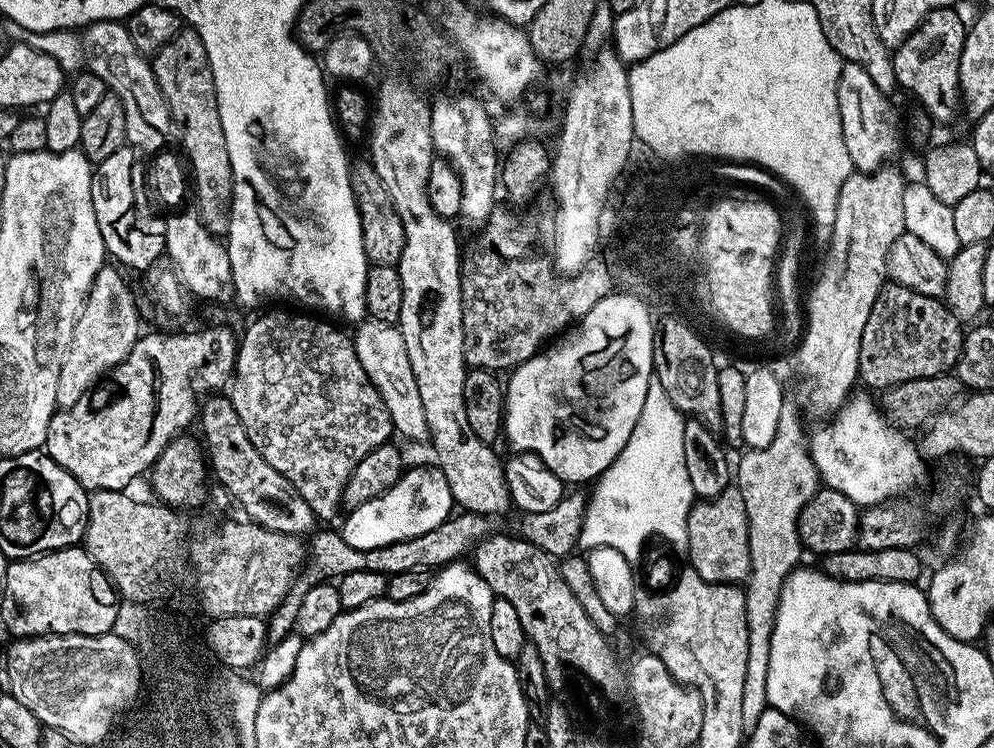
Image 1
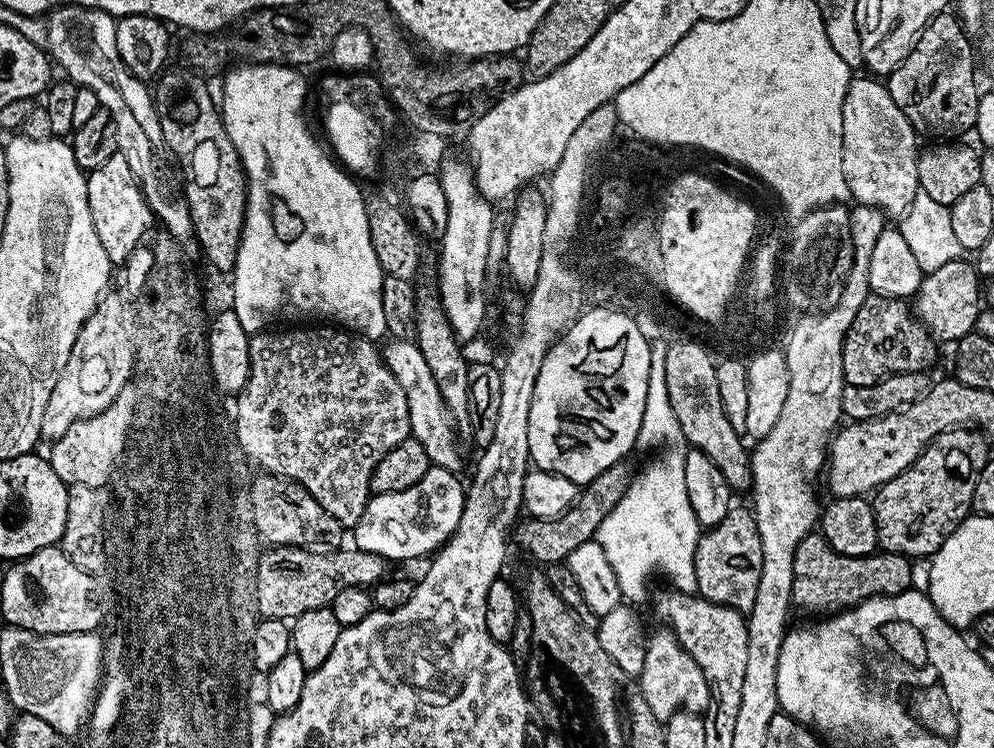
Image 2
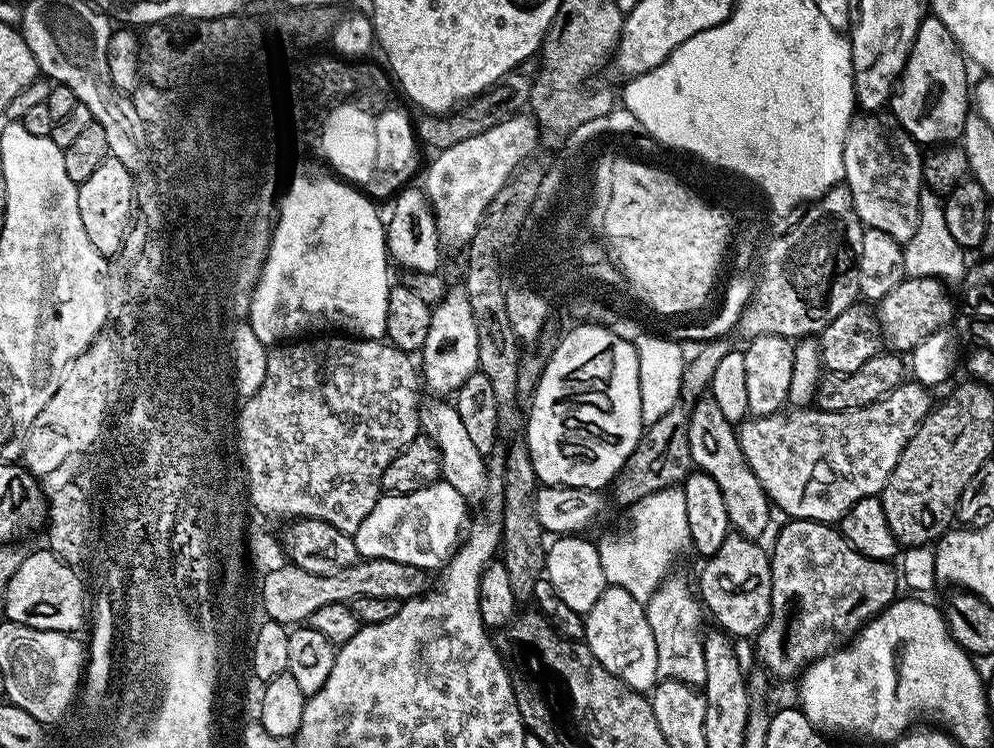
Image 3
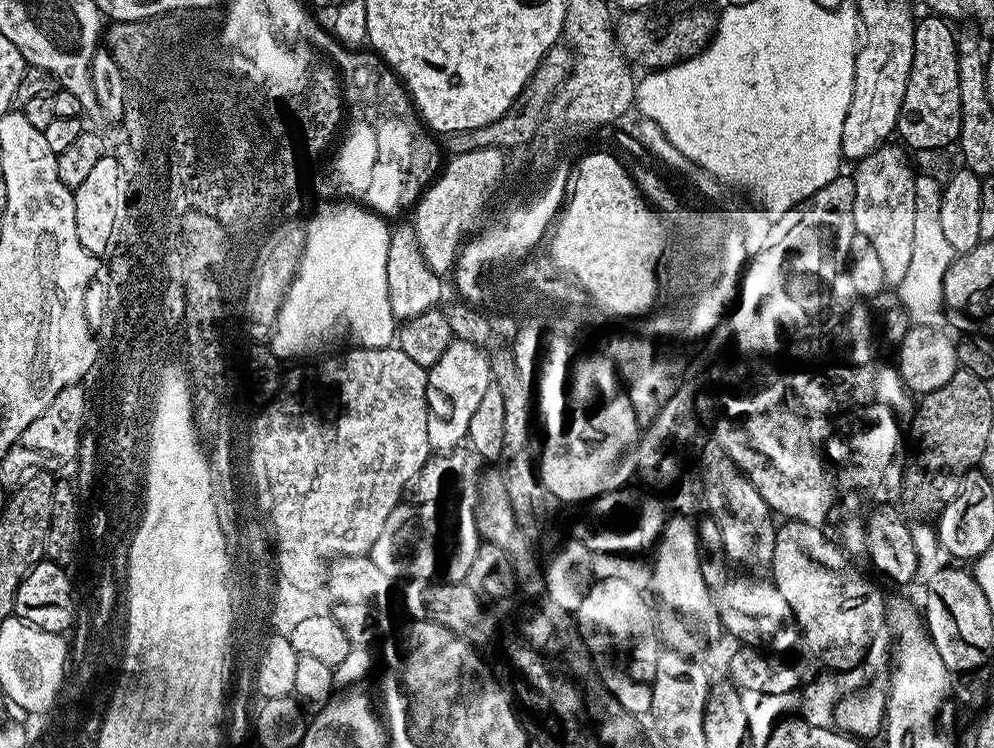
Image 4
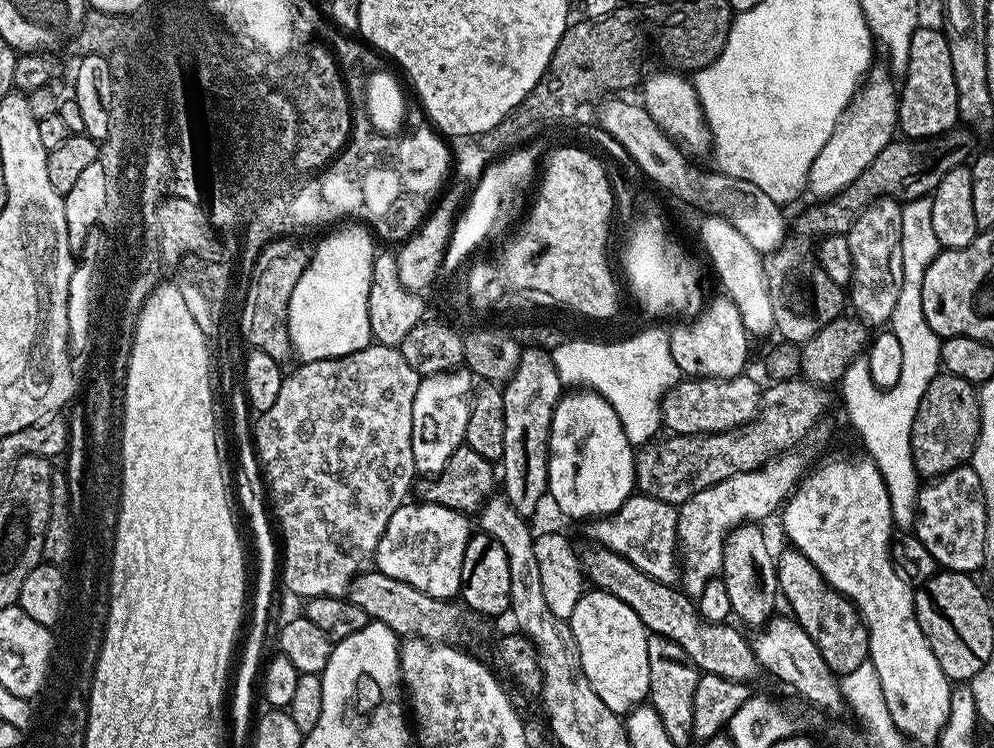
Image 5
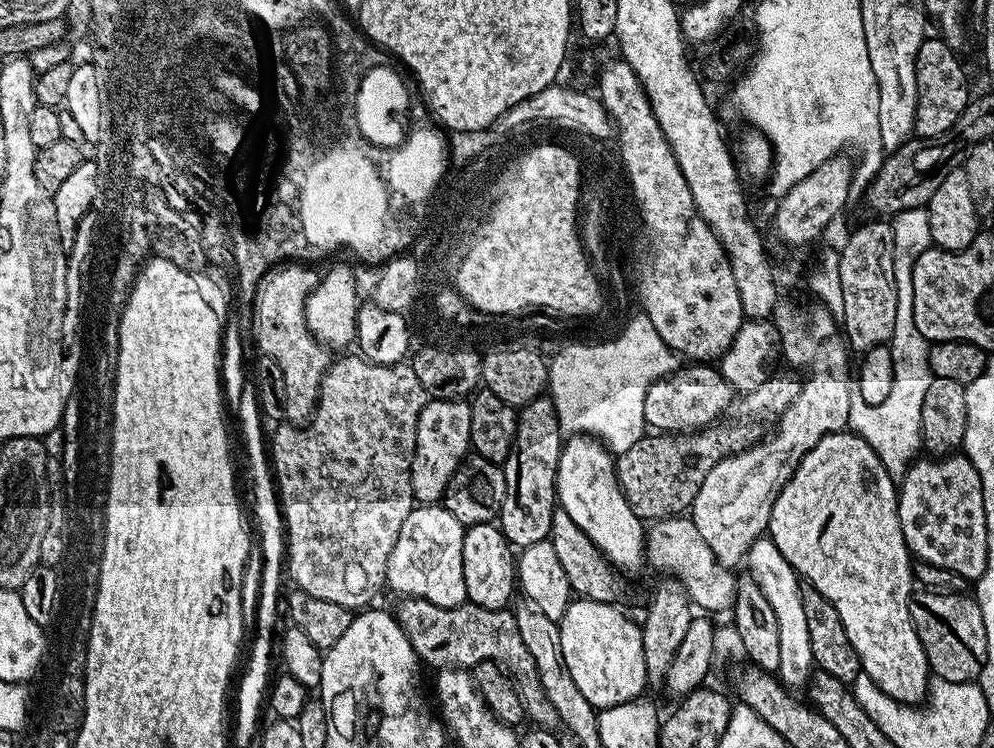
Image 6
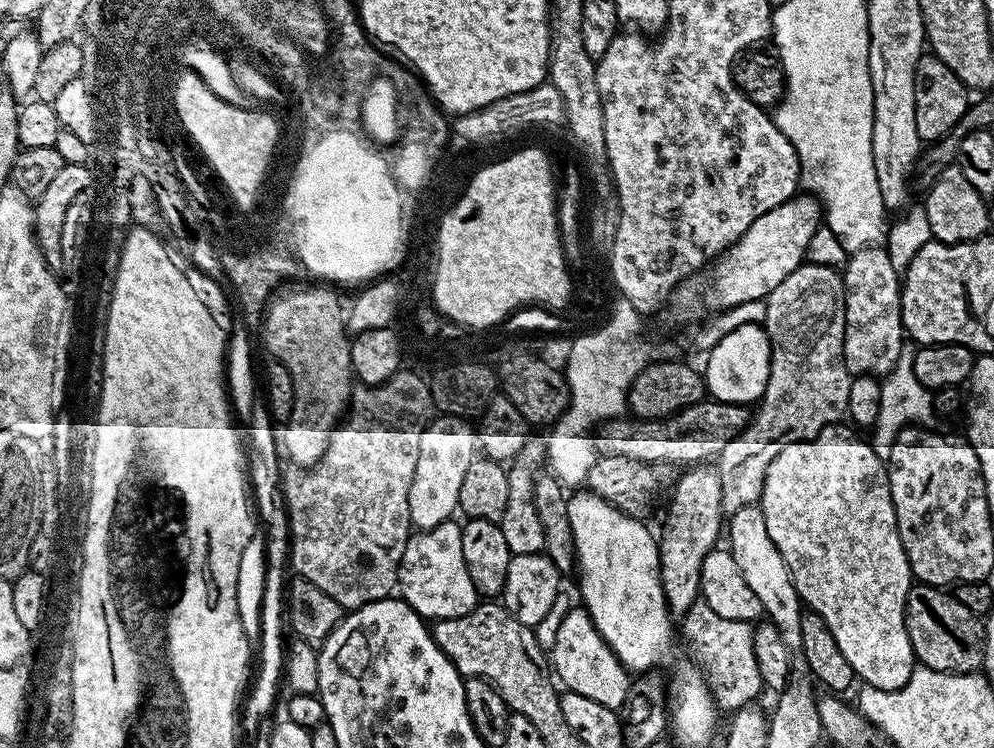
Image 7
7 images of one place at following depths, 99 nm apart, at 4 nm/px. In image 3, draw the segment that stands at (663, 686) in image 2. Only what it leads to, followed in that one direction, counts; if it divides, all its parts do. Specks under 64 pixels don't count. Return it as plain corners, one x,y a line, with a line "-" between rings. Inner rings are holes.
669,575
649,598
646,611
657,647
657,670
666,680
681,680
693,686
706,682
705,633
700,632
702,604
697,593
680,576

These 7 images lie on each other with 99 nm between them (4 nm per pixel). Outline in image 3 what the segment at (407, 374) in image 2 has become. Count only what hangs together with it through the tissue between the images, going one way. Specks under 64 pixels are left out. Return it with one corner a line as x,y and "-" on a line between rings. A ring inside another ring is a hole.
444,398
428,399
425,399
420,406
420,430
429,440
436,443
436,448
440,452
443,483
454,486
454,490
462,494
465,502
482,499
484,491
487,490
488,484
490,485
488,460
482,454
478,454
472,439
468,437
462,418
458,418
455,403

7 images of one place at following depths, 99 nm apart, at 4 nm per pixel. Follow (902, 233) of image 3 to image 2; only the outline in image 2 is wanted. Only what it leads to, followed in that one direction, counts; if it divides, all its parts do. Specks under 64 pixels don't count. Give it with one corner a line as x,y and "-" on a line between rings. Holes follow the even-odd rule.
863,75
857,80
856,77
849,79
846,98
842,102
842,170
851,199
857,205
879,208
885,217
900,218
908,211
916,193
920,191
918,182
920,148
918,143
916,144
918,133
916,127
906,118
906,114
898,110
898,102
890,98
887,83
871,75

